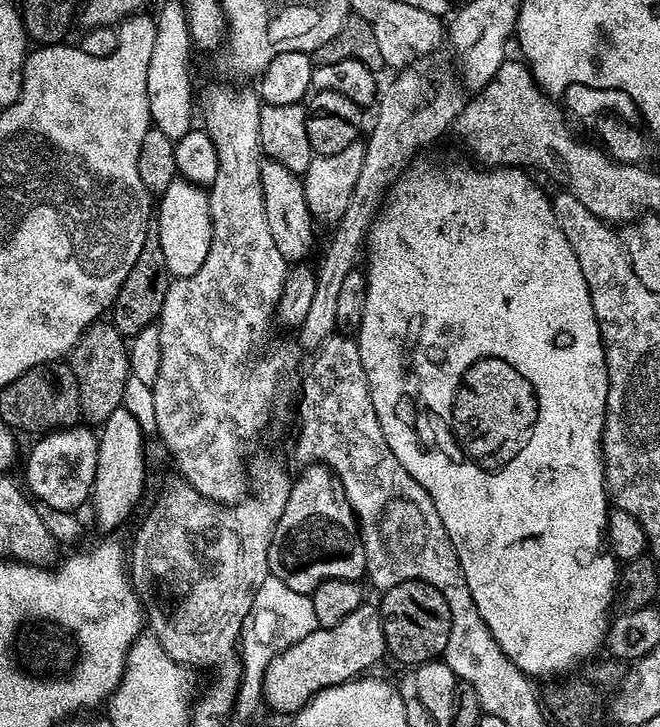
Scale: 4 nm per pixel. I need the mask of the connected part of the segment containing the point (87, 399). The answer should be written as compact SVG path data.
M97 322L87 328L71 350L70 363L74 370L74 378L78 378L80 414L85 421L92 416L92 396L98 396L100 418L110 418L114 410L122 407L124 387L130 377L128 344L111 322Z

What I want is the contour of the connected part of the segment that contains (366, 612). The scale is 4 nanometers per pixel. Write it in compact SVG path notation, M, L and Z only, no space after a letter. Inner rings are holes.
M371 602L361 604L358 610L346 614L342 622L328 628L317 627L295 648L288 649L288 672L269 670L262 677L265 689L276 692L280 687L288 688L289 709L295 710L311 700L323 688L332 688L335 684L344 684L359 677L367 668L372 668L380 659L385 659L384 635L380 625L380 613L377 605Z

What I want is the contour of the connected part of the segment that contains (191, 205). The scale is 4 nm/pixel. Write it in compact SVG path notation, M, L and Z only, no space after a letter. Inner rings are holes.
M175 178L159 195L158 229L159 245L165 250L180 248L166 258L169 273L187 274L202 266L204 257L201 250L207 250L212 241L212 219L210 218L209 198L205 189L188 180ZM196 248L200 248L199 250Z

